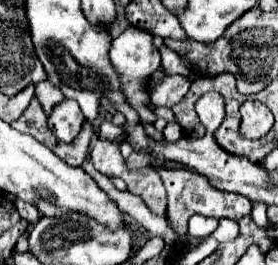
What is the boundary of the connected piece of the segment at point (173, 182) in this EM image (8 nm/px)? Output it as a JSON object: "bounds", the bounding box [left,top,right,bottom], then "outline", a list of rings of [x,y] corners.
{"bounds":[157,168,251,238],"outline":[[[159,168],[157,172],[159,172],[159,176],[165,184],[165,190],[167,190],[167,220],[179,238],[183,238],[187,234],[187,220],[193,214],[211,216],[211,218],[231,218],[235,222],[239,222],[243,216],[251,214],[249,198],[245,198],[241,194],[231,194],[231,192],[223,192],[223,190],[219,192],[219,190],[211,188],[207,178],[203,178],[201,174],[195,174],[193,170]]]}

